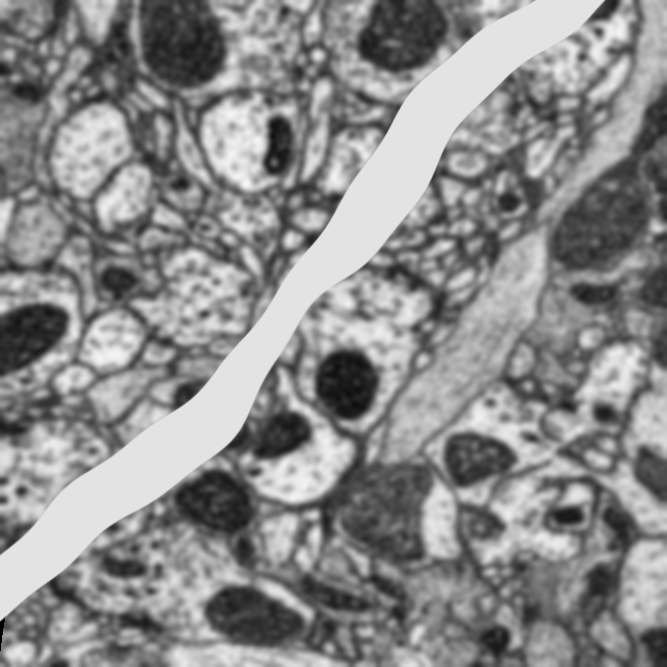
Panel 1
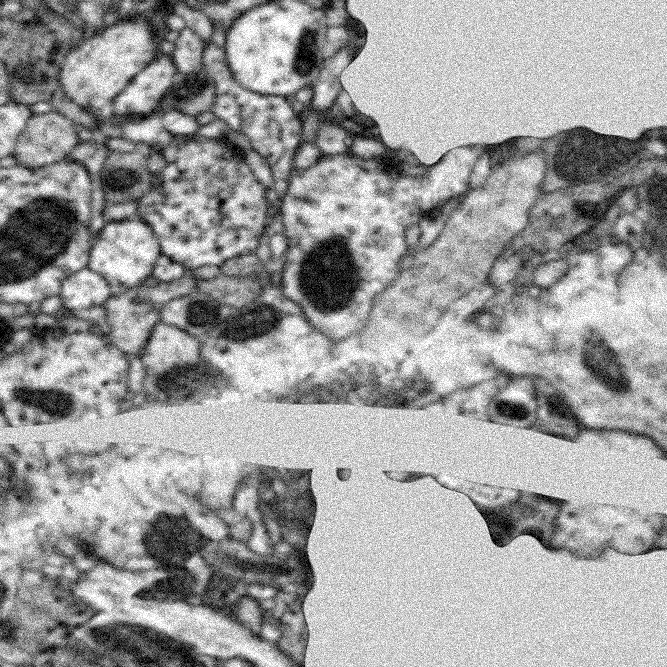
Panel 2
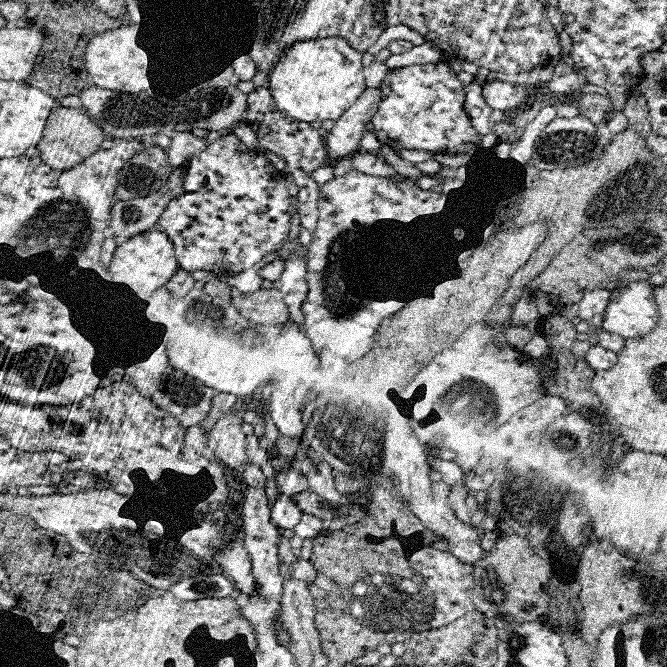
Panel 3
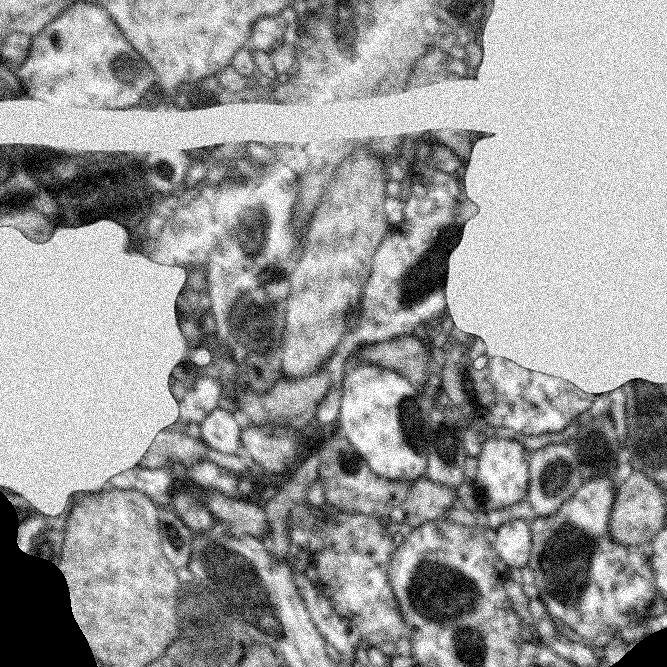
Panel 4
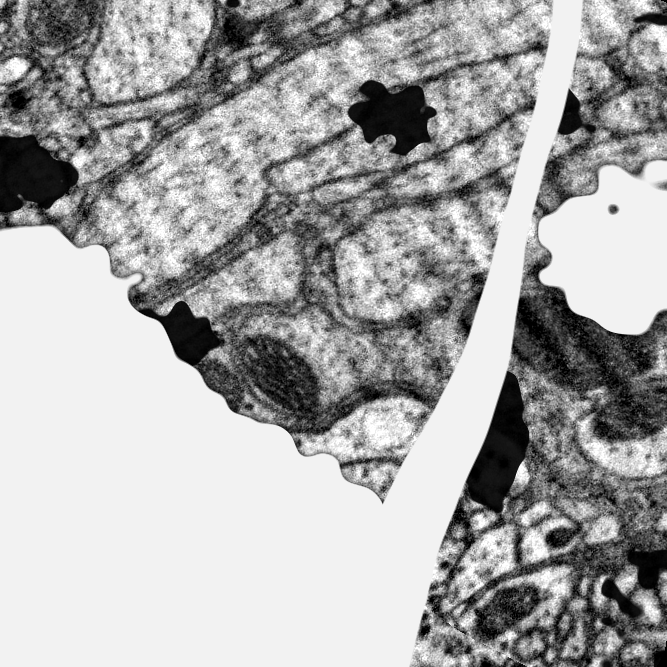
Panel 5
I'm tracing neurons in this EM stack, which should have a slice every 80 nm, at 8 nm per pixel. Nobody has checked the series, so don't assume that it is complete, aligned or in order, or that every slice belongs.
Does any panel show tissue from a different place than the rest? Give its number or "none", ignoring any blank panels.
5

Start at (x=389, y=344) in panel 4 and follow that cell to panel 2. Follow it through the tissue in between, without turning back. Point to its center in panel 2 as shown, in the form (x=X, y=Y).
(x=233, y=292)

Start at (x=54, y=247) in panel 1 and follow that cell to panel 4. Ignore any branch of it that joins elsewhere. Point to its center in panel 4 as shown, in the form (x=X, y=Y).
(x=639, y=513)

